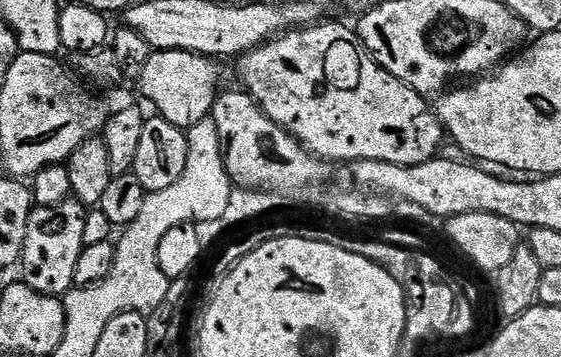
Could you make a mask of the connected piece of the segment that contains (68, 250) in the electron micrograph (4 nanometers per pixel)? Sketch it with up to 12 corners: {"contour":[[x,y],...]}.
{"contour":[[87,205],[30,210],[20,280],[40,294],[75,287]]}

